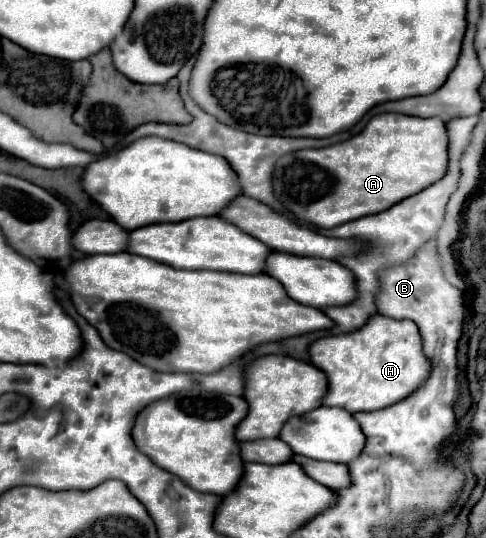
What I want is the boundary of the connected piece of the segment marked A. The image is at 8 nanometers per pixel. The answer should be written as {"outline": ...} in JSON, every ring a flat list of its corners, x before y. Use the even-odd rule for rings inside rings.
{"outline":[[379,114,369,120,363,132,347,142,319,150,299,150,279,158,273,174,275,196,301,220,319,228,335,228,345,222,379,214,403,198,431,186,447,172,447,126,441,118,415,118,403,114]]}

